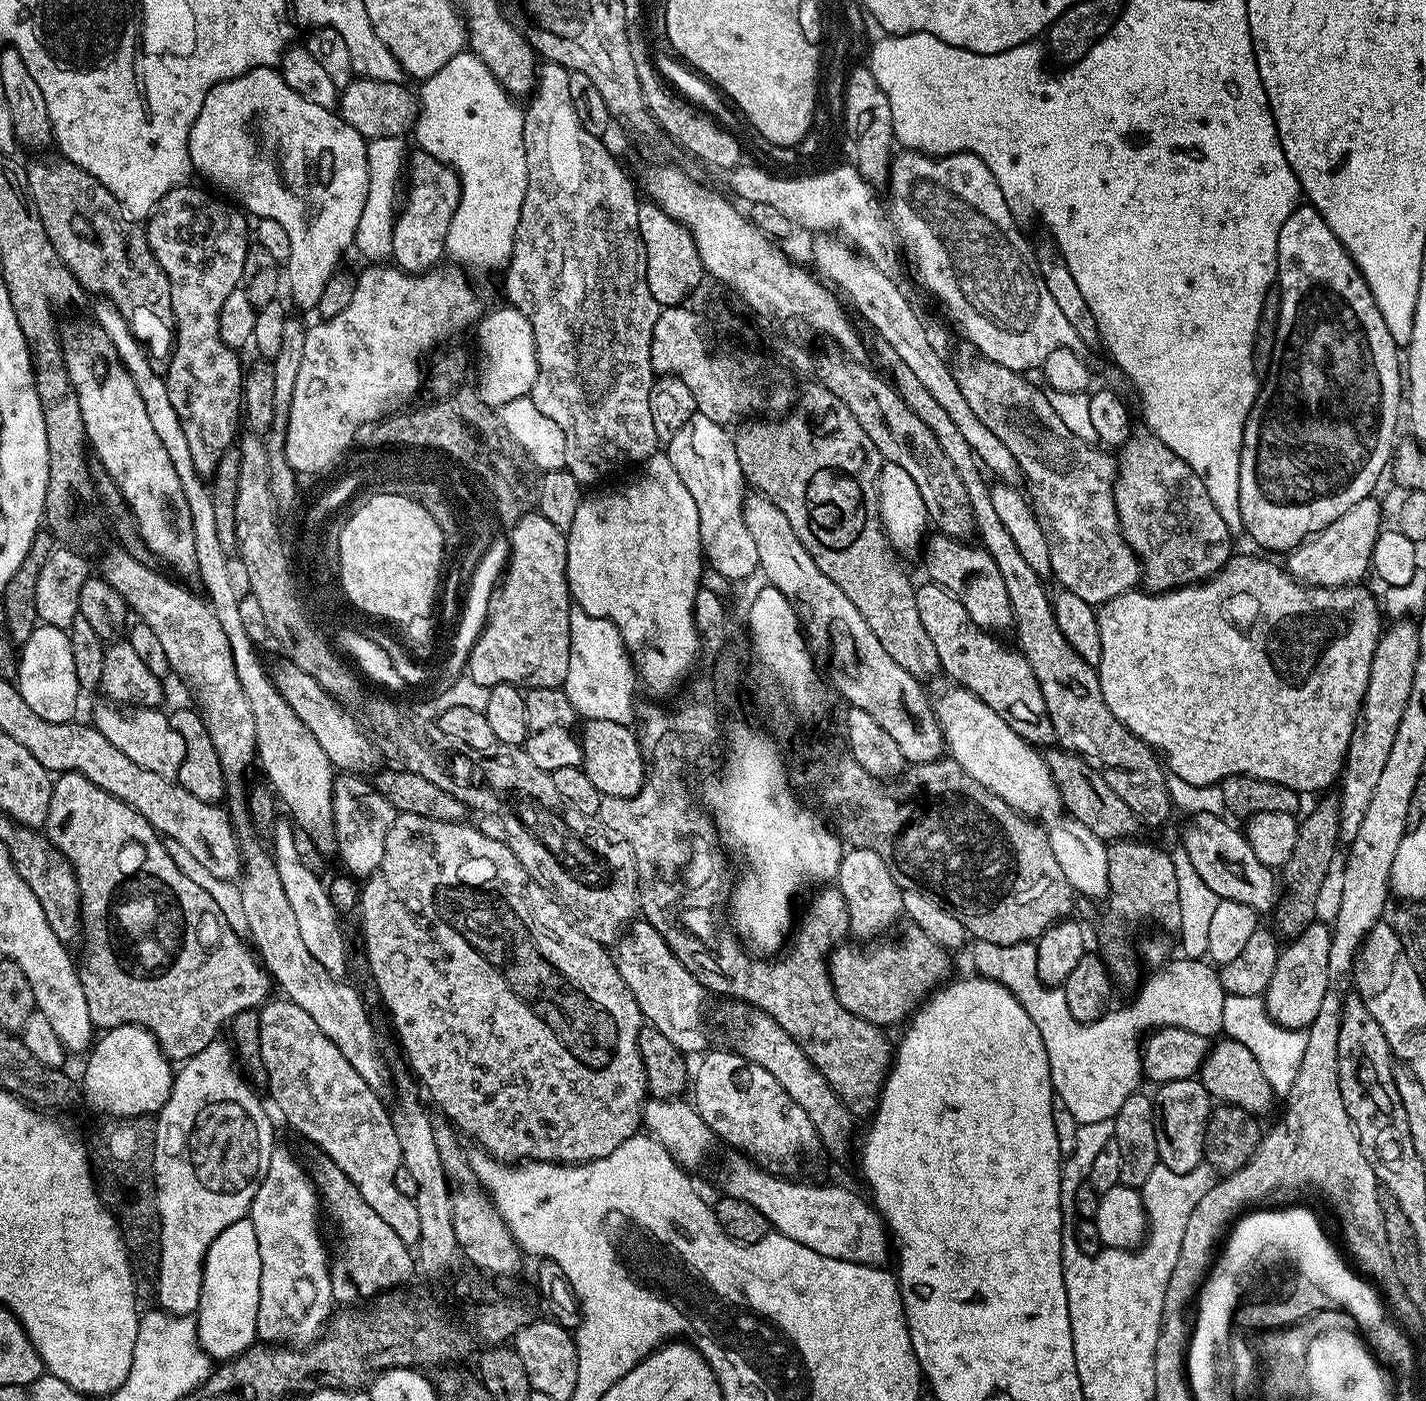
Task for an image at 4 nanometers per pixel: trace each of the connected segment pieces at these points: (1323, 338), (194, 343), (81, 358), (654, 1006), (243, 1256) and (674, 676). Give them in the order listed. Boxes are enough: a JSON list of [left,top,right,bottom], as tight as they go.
[[1238,202,1402,554],[146,187,250,478],[58,320,198,577],[614,919,709,1054],[194,1218,262,1361],[566,450,706,697]]

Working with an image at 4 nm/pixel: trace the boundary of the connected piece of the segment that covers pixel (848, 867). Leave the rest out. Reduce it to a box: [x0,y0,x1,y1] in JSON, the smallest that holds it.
[836,847,904,941]

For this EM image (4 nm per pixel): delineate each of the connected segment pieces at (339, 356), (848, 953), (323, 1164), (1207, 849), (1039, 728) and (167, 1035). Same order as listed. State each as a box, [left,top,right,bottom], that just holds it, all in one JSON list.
[[284,262,485,476],[828,924,953,1030],[310,1154,418,1306],[1182,812,1282,914],[916,582,1056,745],[46,772,274,1062]]

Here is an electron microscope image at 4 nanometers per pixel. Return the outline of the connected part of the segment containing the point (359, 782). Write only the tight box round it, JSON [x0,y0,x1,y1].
[332,774,397,878]

